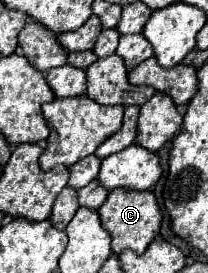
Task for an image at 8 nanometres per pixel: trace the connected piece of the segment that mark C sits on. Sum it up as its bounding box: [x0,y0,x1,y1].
[99,188,163,254]

